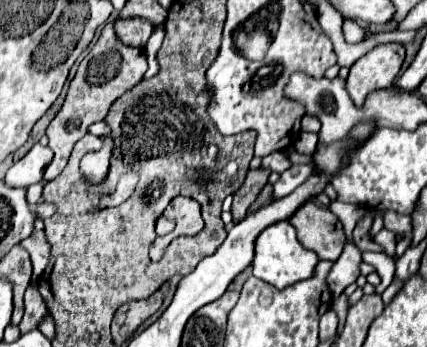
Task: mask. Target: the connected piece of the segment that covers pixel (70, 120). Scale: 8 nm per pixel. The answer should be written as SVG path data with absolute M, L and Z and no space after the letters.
M112 21L106 23L100 39L90 49L90 53L84 57L84 61L80 63L76 77L70 83L70 89L68 89L62 109L48 125L46 135L50 137L50 149L54 151L54 159L46 167L43 175L45 181L51 181L62 173L76 141L88 133L88 127L92 123L98 123L108 115L108 109L112 107L112 103L120 95L130 91L144 77L146 69L148 69L148 65L146 65L144 49L136 49L136 47L128 47L128 45L120 43L120 39L114 35Z

